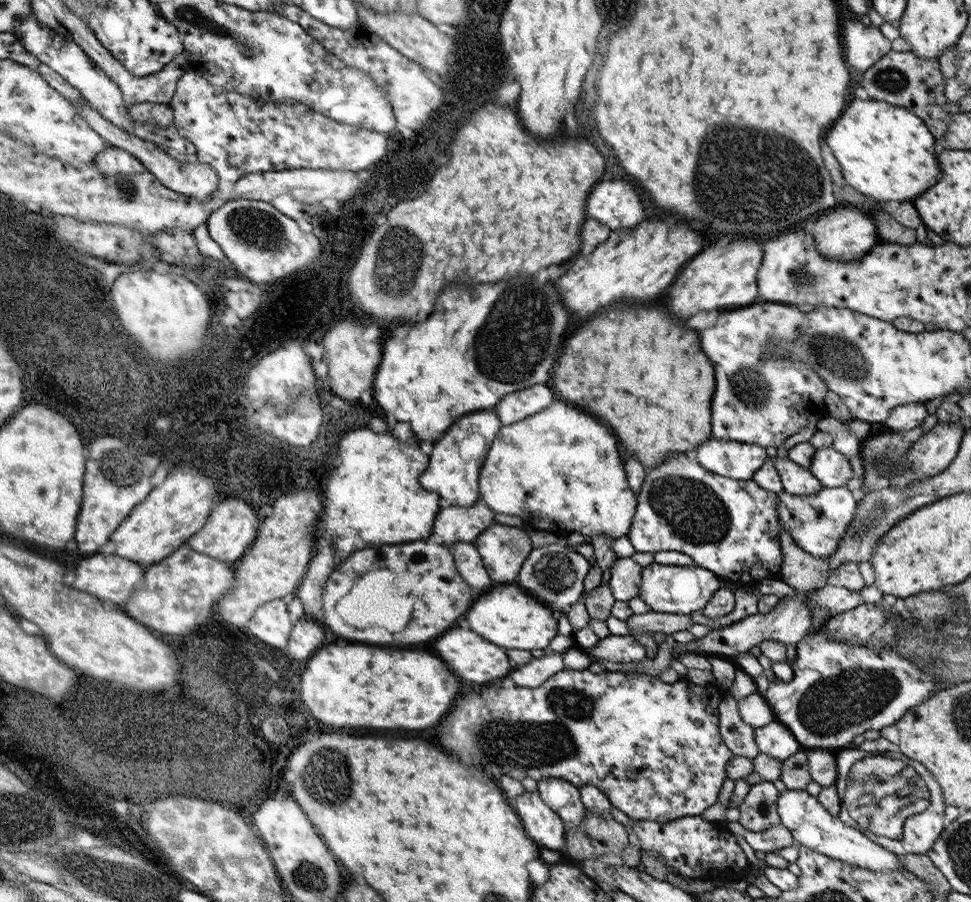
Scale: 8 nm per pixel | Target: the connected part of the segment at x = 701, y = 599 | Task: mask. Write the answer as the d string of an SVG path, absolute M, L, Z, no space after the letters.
M650 563L641 567L641 581L639 581L639 594L636 598L643 600L649 611L657 613L674 613L690 615L702 611L709 598L719 589L719 579L704 568L697 565L667 566Z

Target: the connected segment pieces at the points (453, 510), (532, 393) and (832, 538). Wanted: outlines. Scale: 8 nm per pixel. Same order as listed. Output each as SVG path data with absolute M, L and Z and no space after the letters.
M479 498L468 507L443 504L435 515L431 538L450 548L453 543L473 543L476 536L494 523L494 512Z
M534 384L502 396L491 409L500 423L505 426L537 414L536 412L548 407L552 403L551 400L553 396L547 386Z
M821 487L819 491L807 496L790 495L785 491L778 492L776 495L778 526L788 532L791 540L801 550L815 558L825 559L826 556L832 555L852 519L857 496L847 487Z

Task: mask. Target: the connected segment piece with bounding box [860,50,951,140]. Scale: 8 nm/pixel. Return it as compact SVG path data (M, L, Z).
M892 51L884 54L862 72L860 85L871 100L902 107L920 119L935 140L945 135L951 115L945 110L944 86L946 78L938 67L938 59L922 59L911 51Z

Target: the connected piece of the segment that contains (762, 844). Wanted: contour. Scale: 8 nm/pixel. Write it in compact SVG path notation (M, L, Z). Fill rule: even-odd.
M727 821L726 829L732 834L743 836L743 840L759 855L788 847L793 841L791 833L781 824L769 825L761 832L745 830L738 822Z

